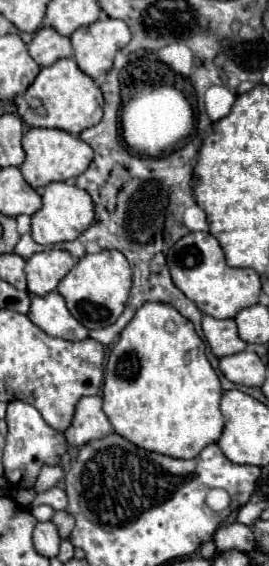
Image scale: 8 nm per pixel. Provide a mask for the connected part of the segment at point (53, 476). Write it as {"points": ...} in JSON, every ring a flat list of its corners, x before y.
{"points":[[59,465,55,467,43,467,39,473,39,479,35,483,35,493,45,493,47,489,55,487,55,483,59,481,59,477,63,477,63,469]]}

